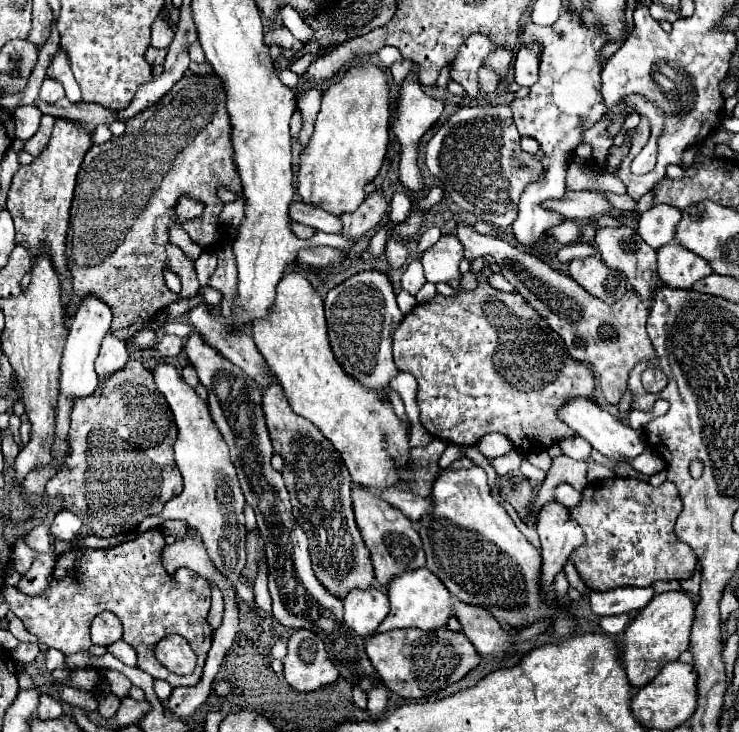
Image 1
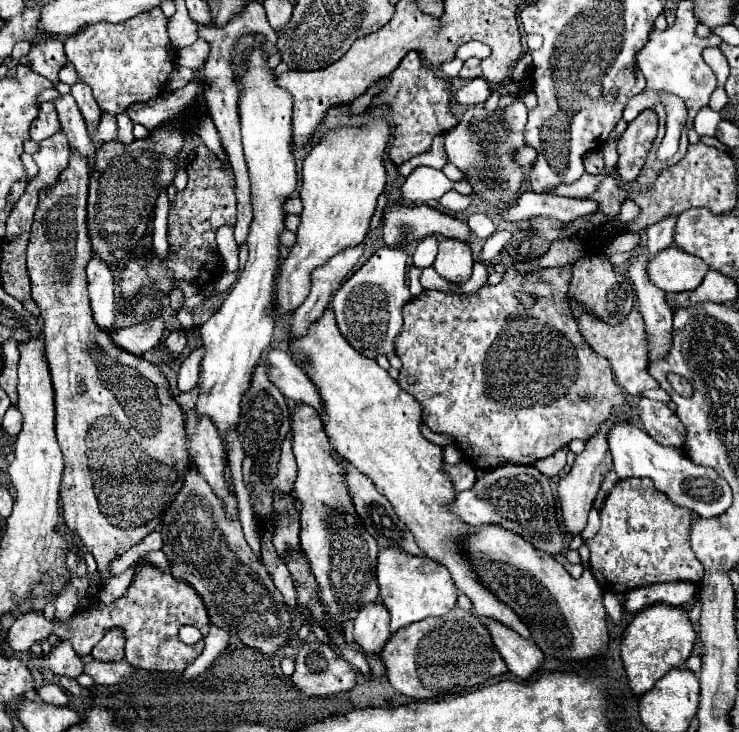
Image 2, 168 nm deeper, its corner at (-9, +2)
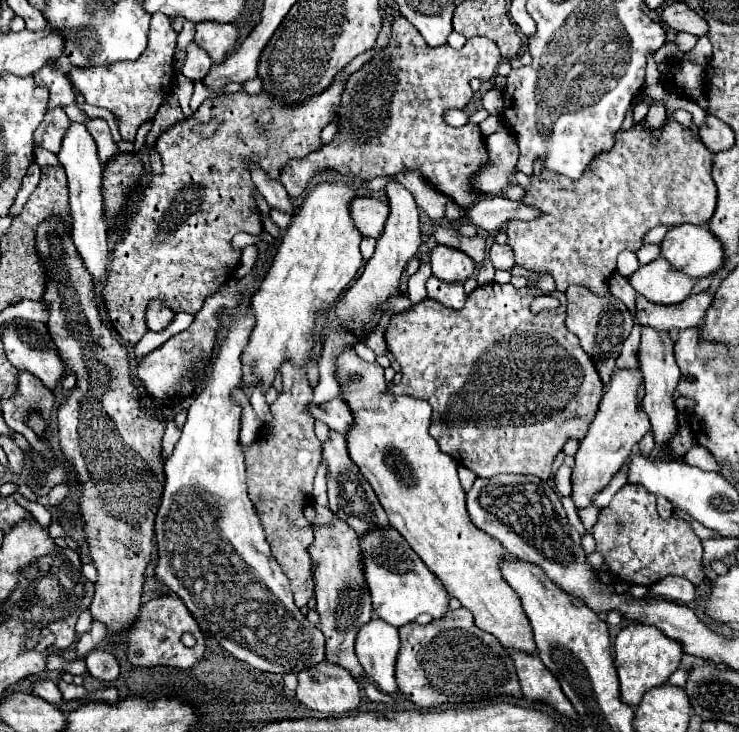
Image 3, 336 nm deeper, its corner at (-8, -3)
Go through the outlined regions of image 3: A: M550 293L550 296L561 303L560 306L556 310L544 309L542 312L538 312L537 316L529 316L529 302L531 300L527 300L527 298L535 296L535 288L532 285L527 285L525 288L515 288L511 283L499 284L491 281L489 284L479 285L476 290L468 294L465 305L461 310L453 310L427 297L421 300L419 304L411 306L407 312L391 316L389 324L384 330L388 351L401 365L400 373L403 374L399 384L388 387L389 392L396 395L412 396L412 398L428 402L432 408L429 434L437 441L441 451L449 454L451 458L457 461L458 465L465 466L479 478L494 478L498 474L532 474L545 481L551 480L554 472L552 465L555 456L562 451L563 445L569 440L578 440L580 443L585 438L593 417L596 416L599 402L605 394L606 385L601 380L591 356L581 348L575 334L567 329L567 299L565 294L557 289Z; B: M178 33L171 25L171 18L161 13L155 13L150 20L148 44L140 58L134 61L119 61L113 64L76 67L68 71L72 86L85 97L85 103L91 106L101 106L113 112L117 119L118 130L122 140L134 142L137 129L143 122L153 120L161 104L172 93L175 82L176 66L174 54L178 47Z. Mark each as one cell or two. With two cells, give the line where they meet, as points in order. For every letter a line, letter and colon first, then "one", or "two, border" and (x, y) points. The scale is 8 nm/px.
A: one
B: one

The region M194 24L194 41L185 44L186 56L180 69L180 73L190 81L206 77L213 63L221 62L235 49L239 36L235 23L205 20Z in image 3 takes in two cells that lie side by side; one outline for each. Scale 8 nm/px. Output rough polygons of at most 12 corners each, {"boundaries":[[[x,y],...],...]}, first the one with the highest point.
{"boundaries":[[[194,22],[196,45],[213,63],[237,46],[235,23]],[[185,44],[180,73],[190,81],[202,80],[213,62],[196,45]]]}

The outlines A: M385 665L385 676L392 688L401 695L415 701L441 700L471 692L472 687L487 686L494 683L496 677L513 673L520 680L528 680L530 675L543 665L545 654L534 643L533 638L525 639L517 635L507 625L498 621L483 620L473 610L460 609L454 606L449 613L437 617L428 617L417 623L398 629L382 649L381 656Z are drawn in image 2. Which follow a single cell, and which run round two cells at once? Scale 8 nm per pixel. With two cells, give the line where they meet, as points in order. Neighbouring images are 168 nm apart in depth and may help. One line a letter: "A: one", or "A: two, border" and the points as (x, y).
A: two, border (484, 620), (483, 623), (490, 633), (493, 645), (509, 670)

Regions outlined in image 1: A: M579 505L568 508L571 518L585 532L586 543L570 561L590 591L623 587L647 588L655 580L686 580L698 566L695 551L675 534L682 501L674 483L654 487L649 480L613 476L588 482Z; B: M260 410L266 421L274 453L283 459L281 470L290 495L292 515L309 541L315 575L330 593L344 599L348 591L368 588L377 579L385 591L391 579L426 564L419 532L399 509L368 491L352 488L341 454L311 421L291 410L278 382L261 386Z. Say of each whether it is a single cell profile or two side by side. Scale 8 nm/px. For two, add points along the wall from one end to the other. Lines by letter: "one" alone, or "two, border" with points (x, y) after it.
A: one
B: two, border (353, 489), (351, 491), (353, 518), (368, 551), (375, 578)

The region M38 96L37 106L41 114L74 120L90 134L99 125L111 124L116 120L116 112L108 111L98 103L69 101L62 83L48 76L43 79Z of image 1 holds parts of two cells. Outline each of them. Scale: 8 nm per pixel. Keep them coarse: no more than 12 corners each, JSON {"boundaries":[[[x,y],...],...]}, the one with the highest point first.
{"boundaries":[[[48,76],[43,79],[40,101],[55,104],[66,97],[62,83]],[[38,100],[41,114],[74,120],[90,134],[111,124],[116,112],[98,103],[71,102],[55,104]]]}

